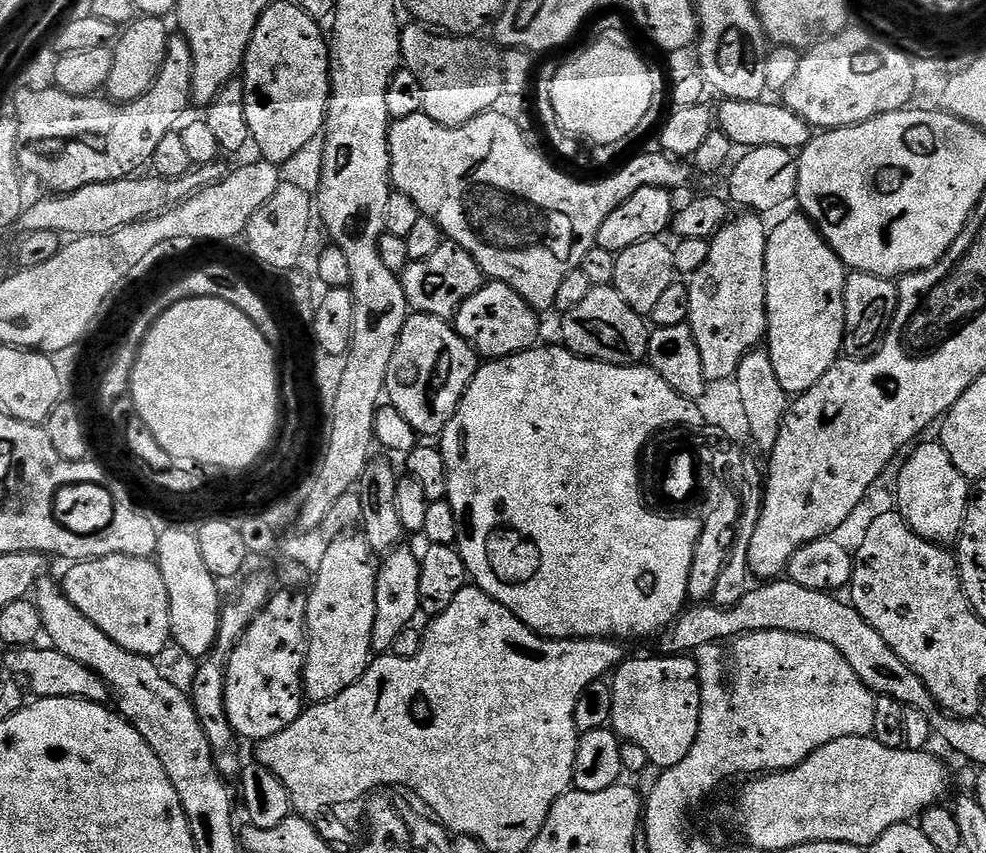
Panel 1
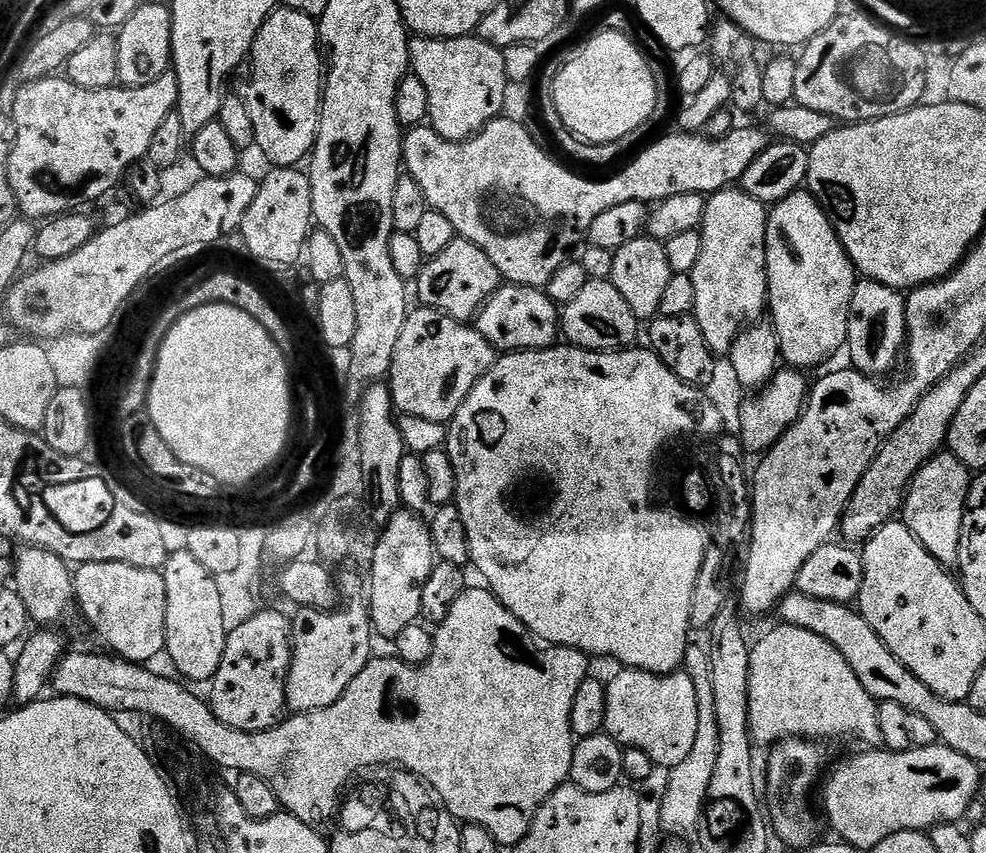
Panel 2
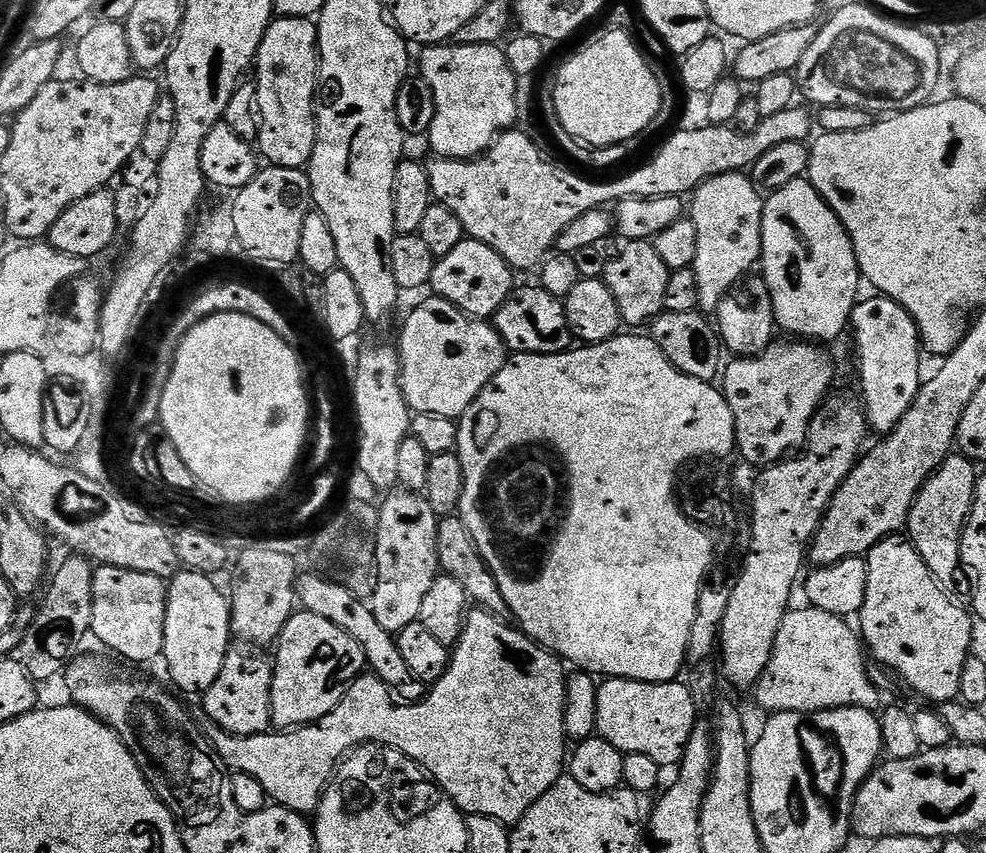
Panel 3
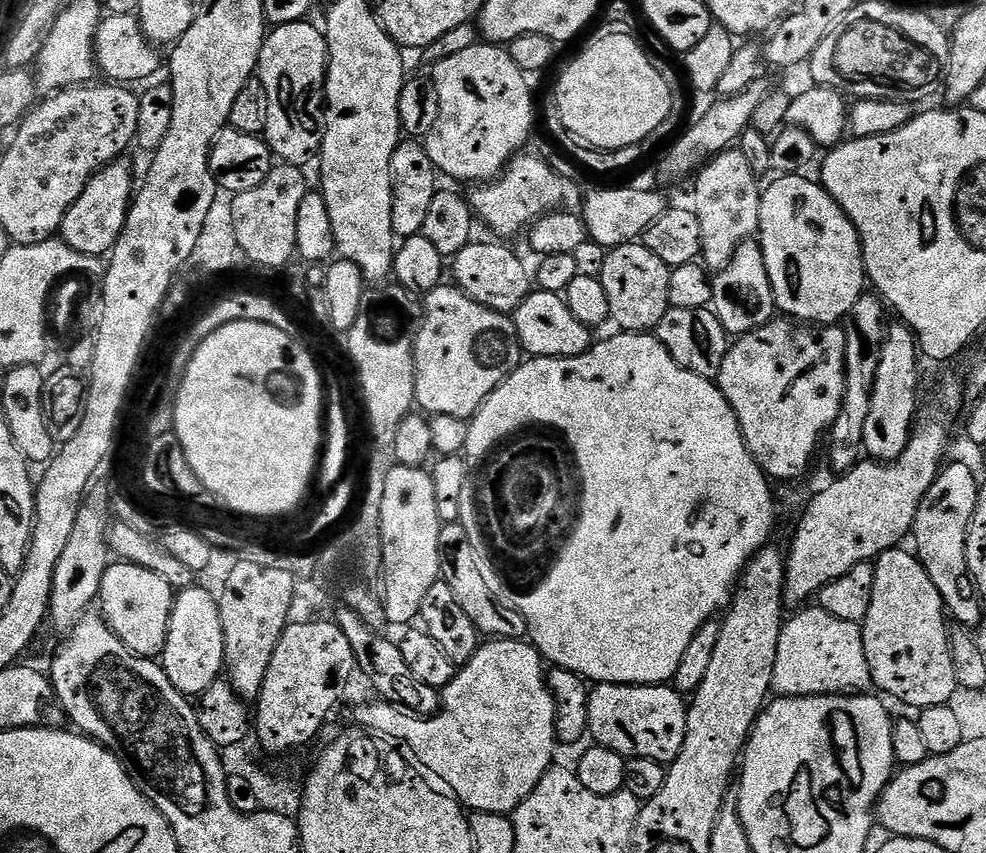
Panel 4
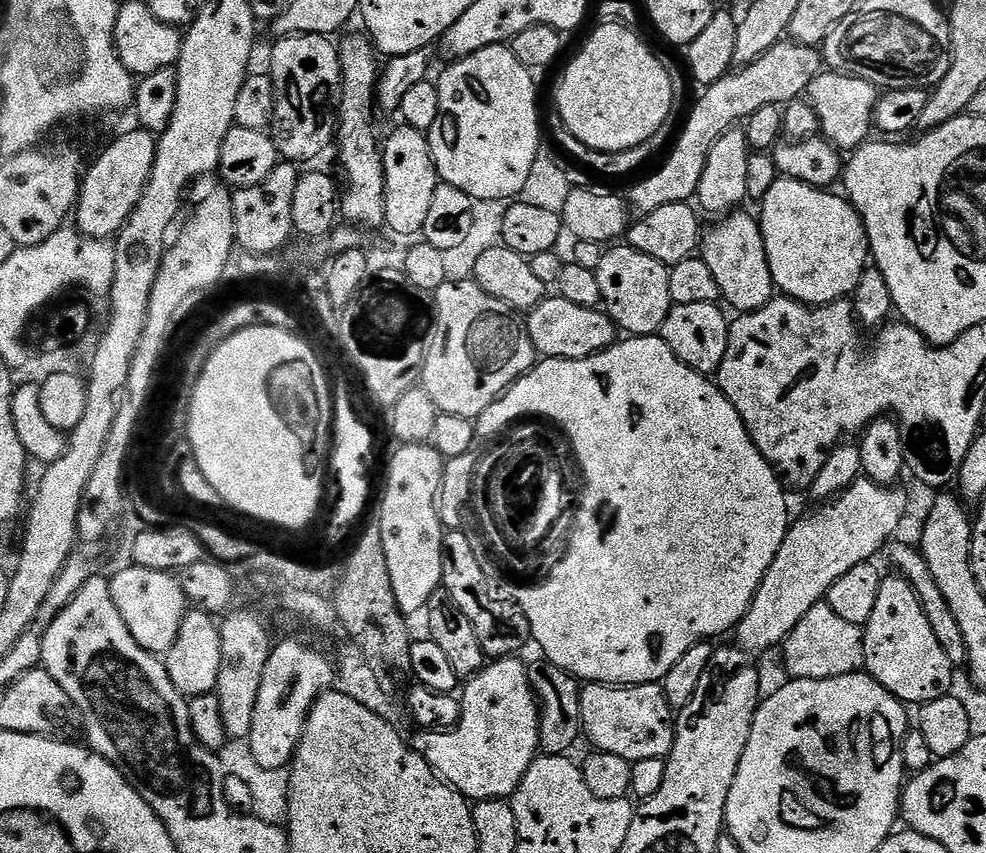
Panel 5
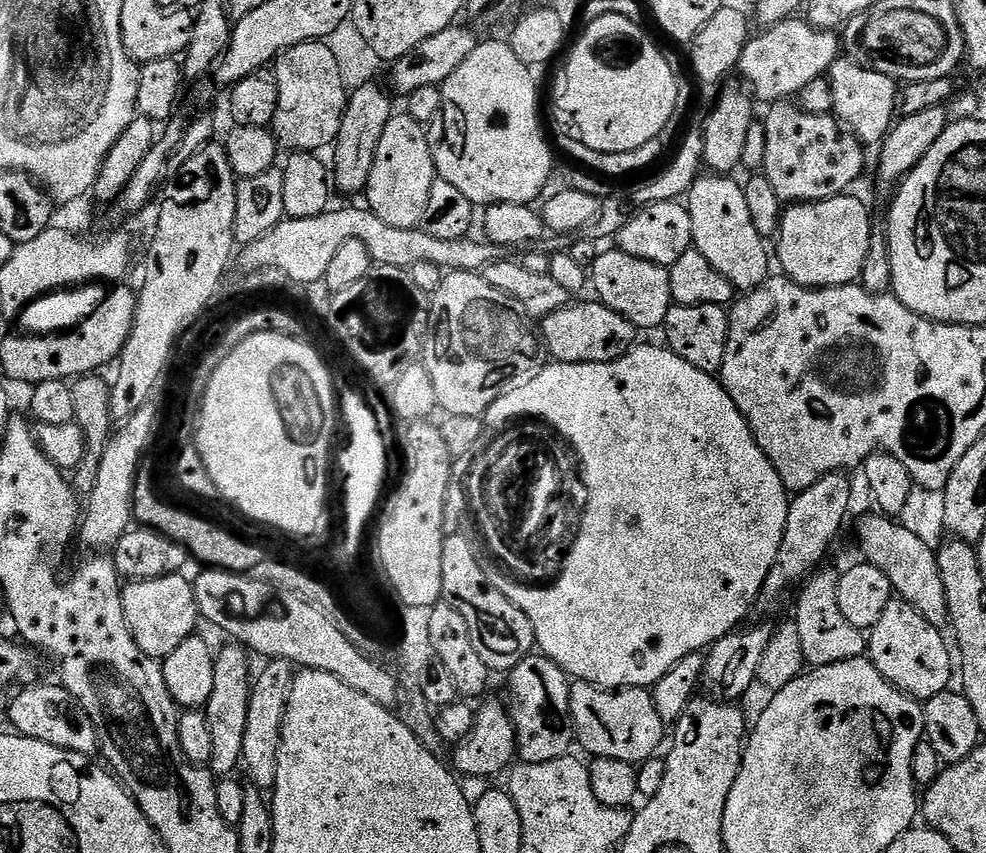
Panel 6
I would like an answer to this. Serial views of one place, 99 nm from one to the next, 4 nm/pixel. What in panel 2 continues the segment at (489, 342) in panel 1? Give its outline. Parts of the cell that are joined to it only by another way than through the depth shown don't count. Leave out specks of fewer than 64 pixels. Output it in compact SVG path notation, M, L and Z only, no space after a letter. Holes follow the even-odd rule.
M505 283L481 306L474 327L497 353L533 352L539 348L551 348L557 343L562 332L561 315L561 309L545 289Z

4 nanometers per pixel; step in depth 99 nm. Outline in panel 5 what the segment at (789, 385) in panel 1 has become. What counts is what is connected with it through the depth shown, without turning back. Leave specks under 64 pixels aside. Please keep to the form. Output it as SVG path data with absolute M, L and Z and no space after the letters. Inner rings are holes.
M777 178L759 205L772 283L791 300L815 306L851 297L858 278L869 267L866 226L852 201L834 193L806 182Z

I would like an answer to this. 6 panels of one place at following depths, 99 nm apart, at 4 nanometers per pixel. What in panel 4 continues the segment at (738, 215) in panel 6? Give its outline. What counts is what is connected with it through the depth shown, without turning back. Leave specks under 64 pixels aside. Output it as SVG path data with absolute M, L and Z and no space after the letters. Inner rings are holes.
M759 239L742 242L730 258L728 267L719 269L712 276L711 310L728 331L729 337L744 336L758 326L766 326L777 315L774 290L770 286L770 274L766 274L766 258L760 249Z

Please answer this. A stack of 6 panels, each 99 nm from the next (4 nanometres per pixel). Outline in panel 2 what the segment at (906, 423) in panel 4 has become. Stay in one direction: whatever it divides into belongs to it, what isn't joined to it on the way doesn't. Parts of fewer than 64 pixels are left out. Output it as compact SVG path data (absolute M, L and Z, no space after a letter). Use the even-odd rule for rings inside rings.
M861 279L854 290L854 298L848 307L848 342L846 353L852 361L851 367L873 378L884 378L896 363L901 363L906 348L908 327L906 326L905 297L897 289L880 284L876 280Z

